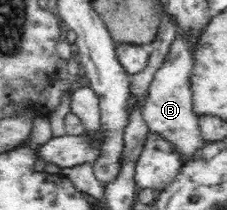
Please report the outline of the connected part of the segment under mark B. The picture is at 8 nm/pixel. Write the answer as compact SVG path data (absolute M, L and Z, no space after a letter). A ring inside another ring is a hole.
M205 24L199 28L180 29L171 43L167 58L163 61L161 68L155 73L155 80L149 89L149 98L142 106L143 118L148 124L151 133L169 143L177 153L181 167L186 167L197 153L207 144L203 138L200 119L191 111L191 94L189 83L189 72L192 68L192 48Z

